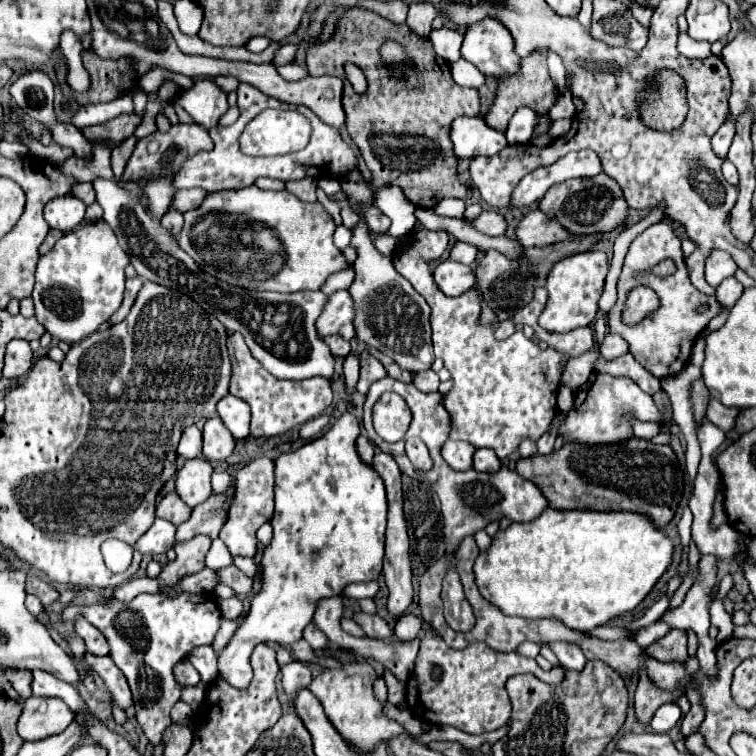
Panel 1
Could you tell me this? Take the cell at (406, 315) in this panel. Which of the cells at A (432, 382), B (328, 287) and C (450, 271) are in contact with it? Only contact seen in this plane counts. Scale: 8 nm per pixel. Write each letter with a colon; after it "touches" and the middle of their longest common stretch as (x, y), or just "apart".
A: touches (422, 371)
B: touches (354, 277)
C: apart

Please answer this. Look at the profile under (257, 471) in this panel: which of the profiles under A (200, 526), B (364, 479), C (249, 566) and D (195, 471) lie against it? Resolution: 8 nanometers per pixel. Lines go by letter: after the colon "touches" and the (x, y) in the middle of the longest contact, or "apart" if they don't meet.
A: touches (229, 505)
B: touches (273, 489)
C: touches (242, 556)
D: apart

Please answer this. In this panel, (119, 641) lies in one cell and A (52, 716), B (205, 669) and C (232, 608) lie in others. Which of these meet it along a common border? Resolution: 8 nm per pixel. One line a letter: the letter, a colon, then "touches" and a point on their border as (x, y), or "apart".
A: apart
B: touches (195, 647)
C: touches (219, 608)

